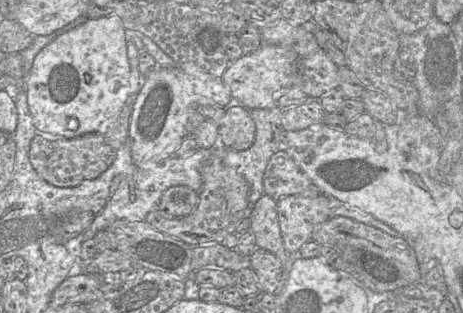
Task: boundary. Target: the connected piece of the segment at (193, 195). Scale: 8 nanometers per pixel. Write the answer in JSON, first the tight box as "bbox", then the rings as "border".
{"bbox":[157,186,199,217],"border":[[[172,186],[160,197],[157,209],[170,217],[189,215],[197,206],[199,192],[186,186]]]}

